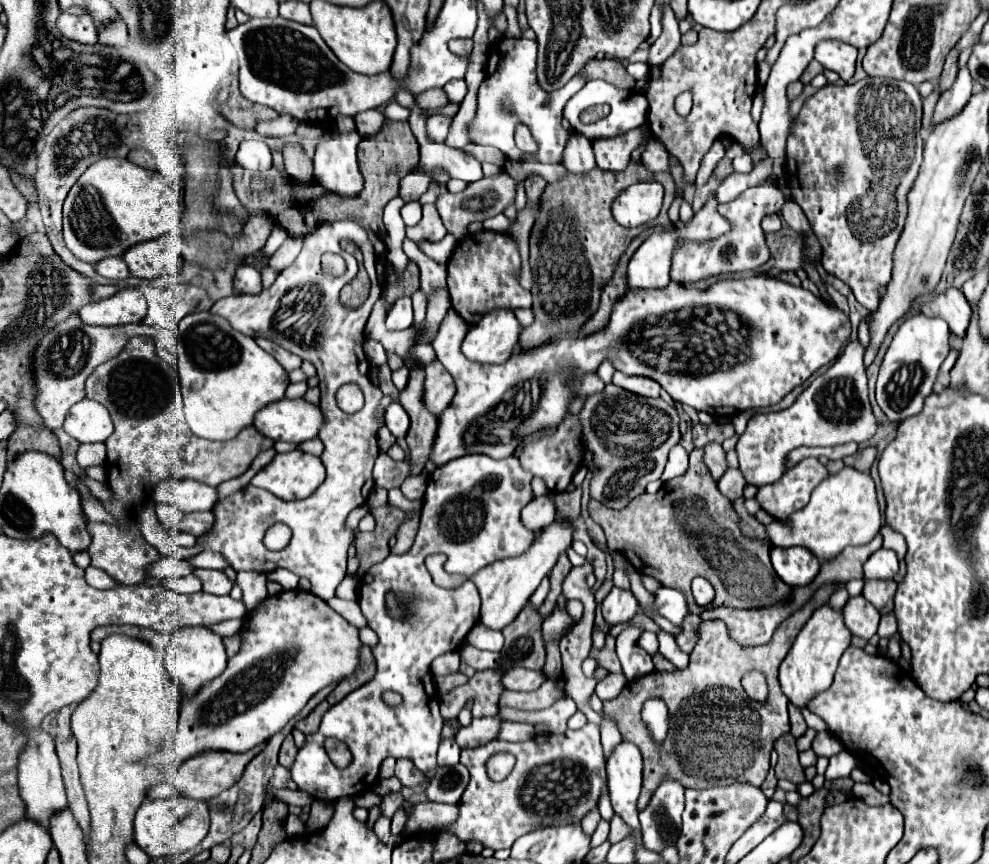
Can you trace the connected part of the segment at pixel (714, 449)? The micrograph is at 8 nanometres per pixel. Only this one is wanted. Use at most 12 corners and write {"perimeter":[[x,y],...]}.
{"perimeter":[[720,444],[704,448],[704,462],[714,480],[728,470]]}

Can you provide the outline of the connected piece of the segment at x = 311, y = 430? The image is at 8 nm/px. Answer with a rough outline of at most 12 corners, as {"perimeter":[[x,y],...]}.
{"perimeter":[[304,398],[256,412],[254,428],[272,440],[318,436],[324,414]]}

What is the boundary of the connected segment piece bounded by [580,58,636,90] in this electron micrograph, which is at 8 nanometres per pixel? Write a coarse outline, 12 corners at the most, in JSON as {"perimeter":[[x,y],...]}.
{"perimeter":[[620,60],[588,62],[580,74],[632,90],[636,80]]}

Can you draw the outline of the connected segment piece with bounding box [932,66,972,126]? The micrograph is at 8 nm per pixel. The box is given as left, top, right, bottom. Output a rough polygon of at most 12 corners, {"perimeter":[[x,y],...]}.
{"perimeter":[[962,66],[940,96],[932,126],[960,114],[972,96],[972,76]]}

